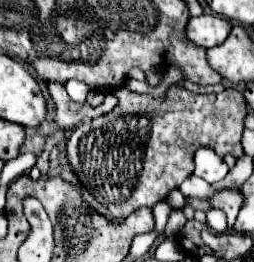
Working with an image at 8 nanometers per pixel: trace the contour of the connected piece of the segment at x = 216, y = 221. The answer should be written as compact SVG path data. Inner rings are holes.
M210 209L210 211L206 211L206 215L208 215L208 227L214 233L224 233L226 231L226 219L224 219L224 213L222 211Z

